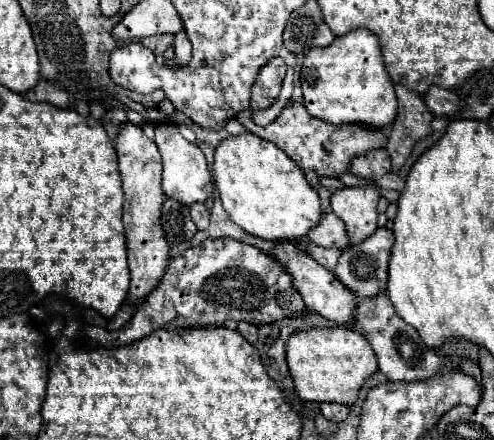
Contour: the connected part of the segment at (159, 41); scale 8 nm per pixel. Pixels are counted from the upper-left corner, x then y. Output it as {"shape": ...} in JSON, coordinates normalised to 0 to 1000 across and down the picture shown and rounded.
{"shape":[[[332,77],[332,82],[308,82],[308,86],[291,86],[283,91],[283,100],[300,105],[316,127],[332,123],[336,109],[344,109],[352,100],[352,82],[348,77]]]}

